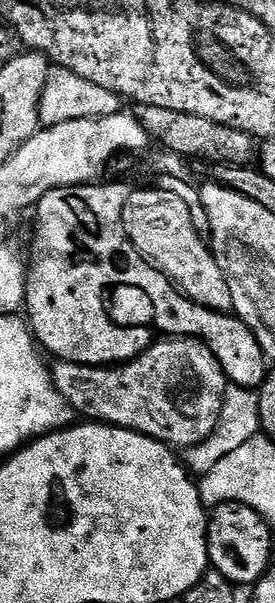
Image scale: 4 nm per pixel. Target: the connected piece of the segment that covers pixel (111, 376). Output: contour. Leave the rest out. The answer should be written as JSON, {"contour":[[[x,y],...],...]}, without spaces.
{"contour":[[[167,337],[159,340],[163,341],[149,346],[144,353],[142,350],[133,360],[117,365],[78,365],[56,360],[55,365],[50,366],[51,381],[76,414],[88,422],[132,429],[179,451],[192,449],[213,435],[229,382],[213,351],[209,351],[209,347],[198,337]]]}

